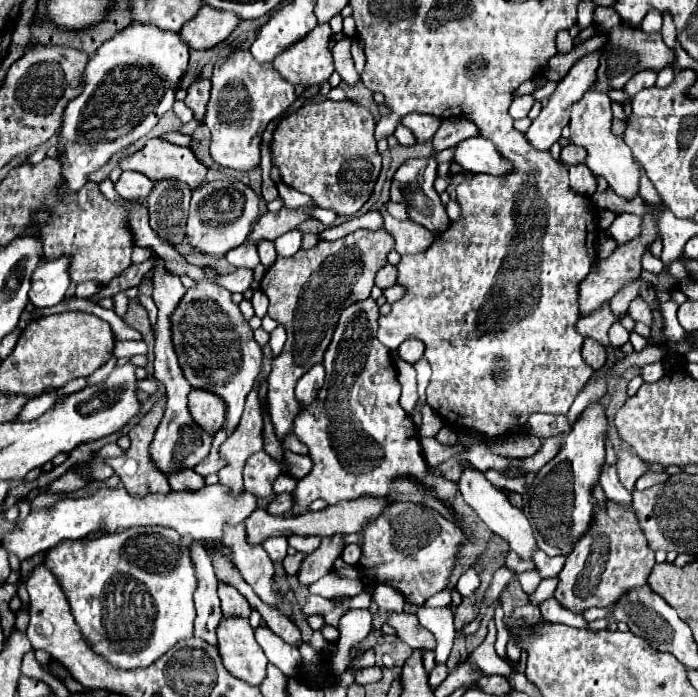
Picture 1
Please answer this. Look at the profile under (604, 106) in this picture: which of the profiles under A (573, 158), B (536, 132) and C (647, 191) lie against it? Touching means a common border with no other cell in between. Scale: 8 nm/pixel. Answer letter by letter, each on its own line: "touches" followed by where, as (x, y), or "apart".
A: touches (583, 149)
B: touches (575, 102)
C: touches (639, 178)

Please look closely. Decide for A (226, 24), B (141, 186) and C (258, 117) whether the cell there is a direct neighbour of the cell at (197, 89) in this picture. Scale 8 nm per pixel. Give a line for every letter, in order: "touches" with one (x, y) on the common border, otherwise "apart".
A: apart
B: apart
C: touches (208, 99)

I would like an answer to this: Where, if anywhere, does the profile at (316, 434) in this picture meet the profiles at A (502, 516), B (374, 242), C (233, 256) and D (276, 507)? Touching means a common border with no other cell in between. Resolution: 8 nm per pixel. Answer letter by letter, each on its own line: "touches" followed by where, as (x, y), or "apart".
A: touches (458, 489)
B: touches (336, 325)
C: apart
D: touches (293, 502)

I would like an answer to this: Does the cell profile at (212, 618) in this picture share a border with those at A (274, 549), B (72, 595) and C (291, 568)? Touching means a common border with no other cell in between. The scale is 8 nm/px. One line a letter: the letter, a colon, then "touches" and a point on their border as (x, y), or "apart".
A: apart
B: touches (195, 588)
C: apart

